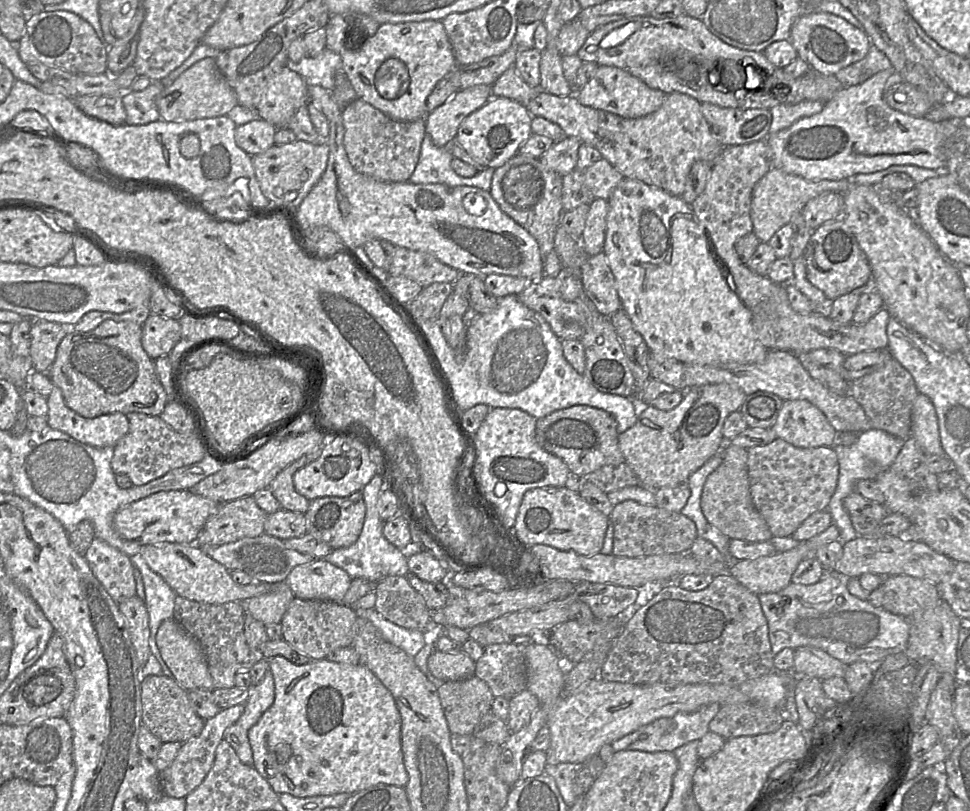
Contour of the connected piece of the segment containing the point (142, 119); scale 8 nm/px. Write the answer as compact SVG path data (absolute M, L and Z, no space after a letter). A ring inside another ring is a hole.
M153 81L142 91L124 91L121 100L126 111L126 123L145 125L160 119L155 100L161 90L160 81Z

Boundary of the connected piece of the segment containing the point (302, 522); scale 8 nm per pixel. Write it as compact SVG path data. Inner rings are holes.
M280 508L273 514L267 514L264 533L281 540L301 537L307 533L305 515Z

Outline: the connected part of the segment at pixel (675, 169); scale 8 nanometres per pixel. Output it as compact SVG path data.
M541 92L525 107L532 117L543 117L559 125L567 136L595 147L625 178L681 196L693 163L700 160L712 163L725 148L704 118L701 105L691 96L671 93L657 111L640 118L624 118L584 106L575 94L555 96Z

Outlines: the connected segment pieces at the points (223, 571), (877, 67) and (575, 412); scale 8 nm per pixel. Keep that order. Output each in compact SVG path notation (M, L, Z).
M161 543L141 545L141 555L149 568L160 575L178 595L208 604L242 601L262 595L264 589L257 584L240 585L233 581L229 571L196 544Z
M871 45L869 52L862 60L840 70L835 76L842 88L848 88L860 85L890 67L891 63L887 56Z
M575 405L551 412L537 419L535 438L547 452L560 458L571 474L584 477L606 465L624 463L624 456L618 445L618 431L615 418L608 412L587 405Z

